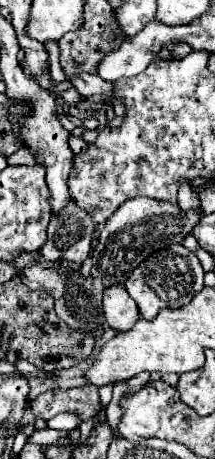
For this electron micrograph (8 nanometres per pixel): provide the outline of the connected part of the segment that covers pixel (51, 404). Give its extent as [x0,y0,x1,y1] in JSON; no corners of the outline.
[32,386,98,420]

